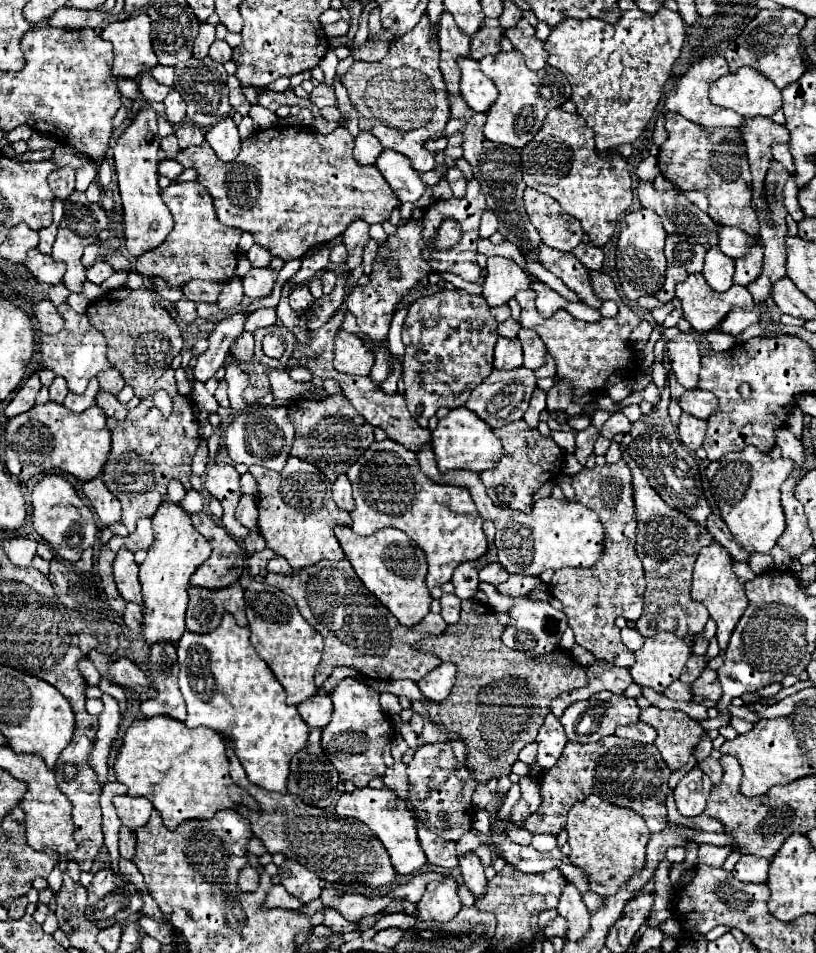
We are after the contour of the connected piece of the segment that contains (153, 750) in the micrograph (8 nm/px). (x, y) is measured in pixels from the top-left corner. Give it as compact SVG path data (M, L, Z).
M137 717L125 729L113 769L117 781L127 785L129 795L147 797L153 803L153 807L161 813L167 829L175 829L187 819L209 819L217 809L233 809L237 803L243 803L251 809L259 807L257 801L247 793L247 789L237 787L229 777L229 759L225 755L221 733L207 727L189 729L183 721L175 721L173 717Z

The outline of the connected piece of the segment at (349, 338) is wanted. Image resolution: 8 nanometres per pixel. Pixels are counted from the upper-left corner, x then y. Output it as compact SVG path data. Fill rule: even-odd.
M343 329L335 335L335 359L333 365L341 373L349 375L369 375L373 367L373 355L365 349L363 341L357 335L351 335Z

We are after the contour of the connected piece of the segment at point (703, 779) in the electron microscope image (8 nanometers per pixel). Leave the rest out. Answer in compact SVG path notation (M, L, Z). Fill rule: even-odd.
M693 767L689 773L685 773L677 787L673 789L679 813L685 817L701 815L709 799L711 787L713 787L711 779L699 767Z

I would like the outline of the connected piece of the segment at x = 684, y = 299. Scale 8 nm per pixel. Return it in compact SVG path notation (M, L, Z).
M691 273L677 285L677 297L683 303L683 317L695 331L707 333L719 325L719 321L731 311L731 305L751 307L753 299L741 285L733 285L725 293L713 291L701 273Z

